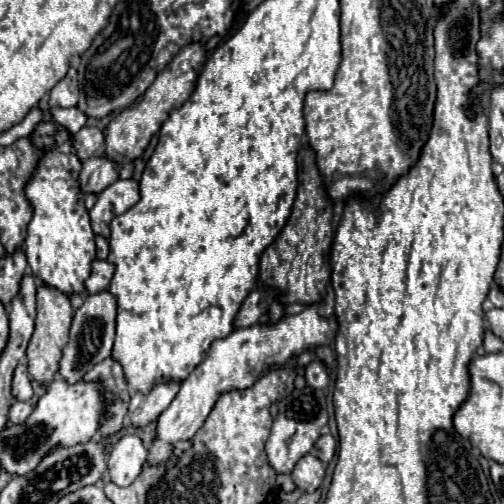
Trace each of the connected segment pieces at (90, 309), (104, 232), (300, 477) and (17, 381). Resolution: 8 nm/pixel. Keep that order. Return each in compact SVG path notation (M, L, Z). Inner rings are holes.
M108 290L86 296L84 304L74 314L70 328L70 342L62 352L64 356L60 360L58 376L68 382L78 382L94 364L102 362L112 354L114 334L116 334L116 296L112 296Z
M116 180L104 192L98 194L94 208L90 210L92 230L104 238L110 238L110 222L114 216L126 212L140 200L140 186L136 180Z
M306 454L292 470L292 480L302 492L314 492L324 480L324 466L314 454Z
M18 364L16 370L14 370L12 396L14 396L16 400L30 400L30 398L32 398L32 382L30 382L26 364Z

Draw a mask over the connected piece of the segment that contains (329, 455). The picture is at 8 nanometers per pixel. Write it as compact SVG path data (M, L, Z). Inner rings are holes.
M324 434L318 438L316 446L314 446L314 454L324 462L328 464L332 458L334 458L334 452L336 452L336 442L330 434Z

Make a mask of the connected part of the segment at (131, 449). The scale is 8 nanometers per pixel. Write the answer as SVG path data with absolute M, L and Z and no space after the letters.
M134 434L122 436L108 456L110 480L118 486L130 486L134 478L140 474L146 458L148 458L148 450L144 448L138 436Z

